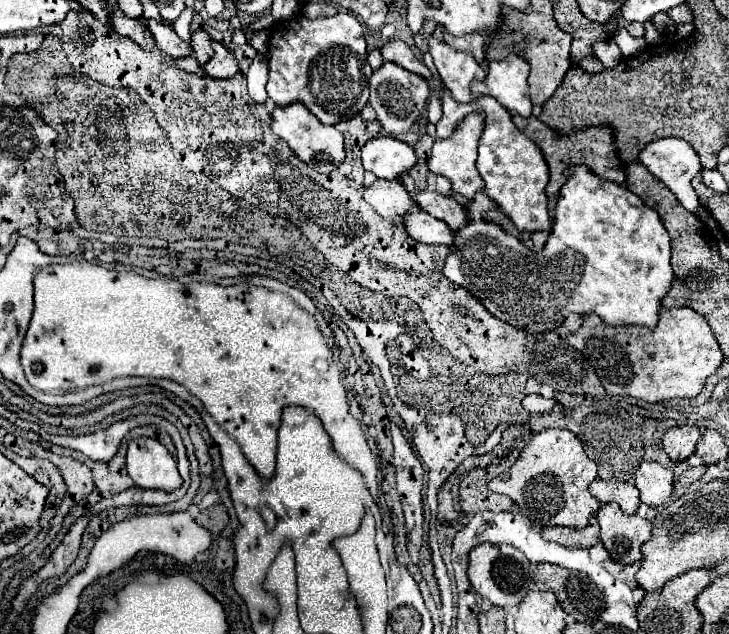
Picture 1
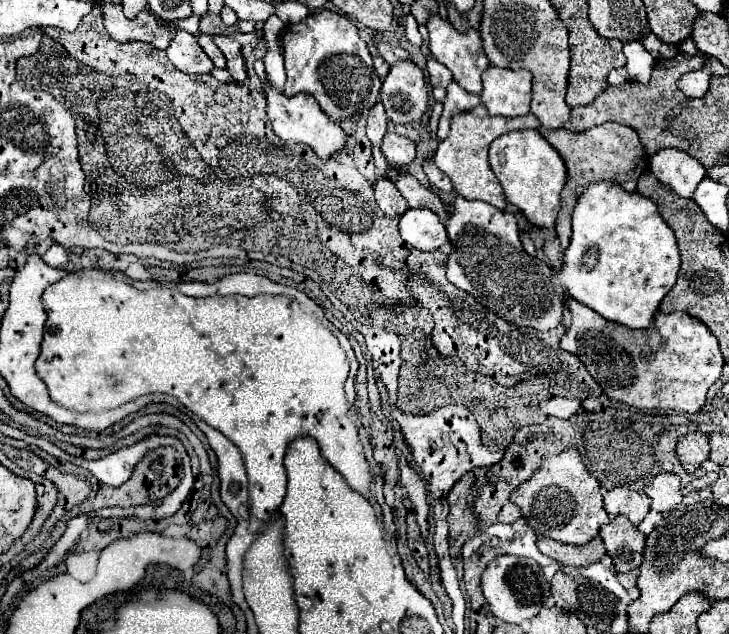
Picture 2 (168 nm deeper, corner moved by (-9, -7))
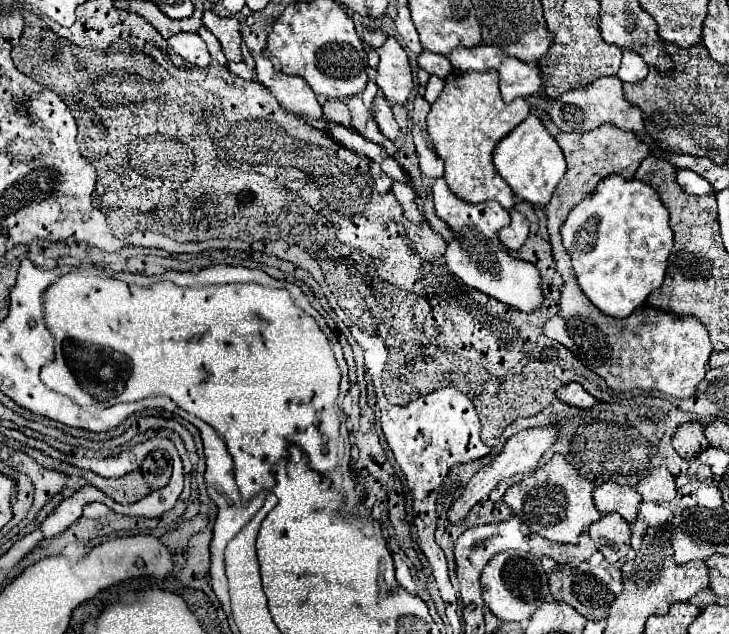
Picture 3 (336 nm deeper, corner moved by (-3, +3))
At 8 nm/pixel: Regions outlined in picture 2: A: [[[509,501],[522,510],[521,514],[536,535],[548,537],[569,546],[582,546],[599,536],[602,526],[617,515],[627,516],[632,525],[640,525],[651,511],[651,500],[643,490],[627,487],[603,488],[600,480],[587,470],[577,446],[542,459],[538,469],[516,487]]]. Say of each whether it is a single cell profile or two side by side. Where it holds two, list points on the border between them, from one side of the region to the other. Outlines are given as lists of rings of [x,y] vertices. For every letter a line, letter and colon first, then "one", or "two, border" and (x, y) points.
A: two, border (603, 488), (600, 491), (602, 505), (611, 517)

